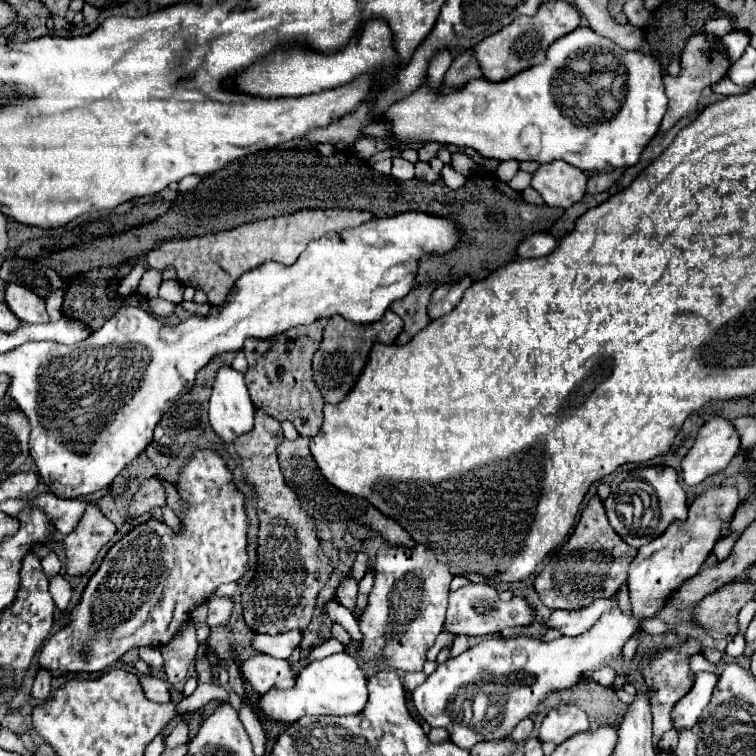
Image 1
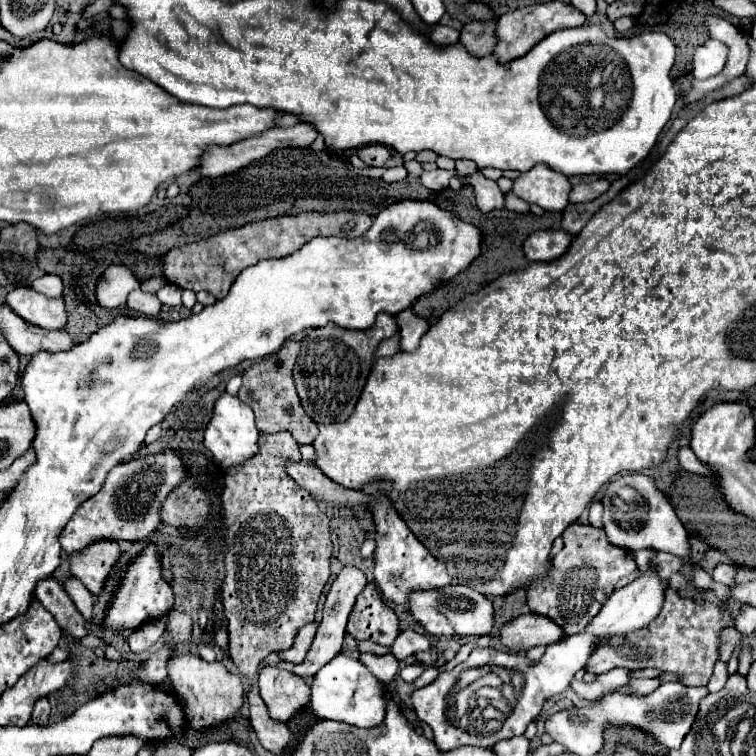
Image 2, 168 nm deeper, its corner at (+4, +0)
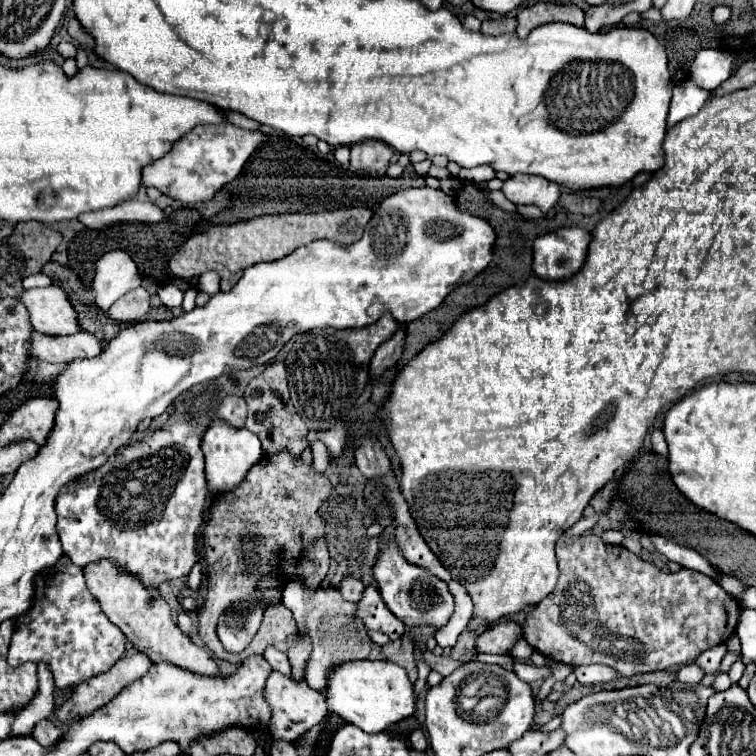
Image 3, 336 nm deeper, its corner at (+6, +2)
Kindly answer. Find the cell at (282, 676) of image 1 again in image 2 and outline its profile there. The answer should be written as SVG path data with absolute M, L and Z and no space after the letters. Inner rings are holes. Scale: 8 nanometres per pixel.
M264 666L260 672L258 688L270 718L280 724L288 724L304 710L304 706L308 706L310 686L290 670Z

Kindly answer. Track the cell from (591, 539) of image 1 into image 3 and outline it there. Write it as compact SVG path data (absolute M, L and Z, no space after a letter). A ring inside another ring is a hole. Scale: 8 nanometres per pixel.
M594 534L560 538L556 542L556 560L560 578L554 592L534 604L524 622L526 642L554 662L574 668L584 664L608 664L618 670L618 676L666 670L690 664L704 650L724 644L738 626L742 612L740 602L726 594L710 576L702 576L702 572L686 568L674 574L662 572L626 548L604 544Z

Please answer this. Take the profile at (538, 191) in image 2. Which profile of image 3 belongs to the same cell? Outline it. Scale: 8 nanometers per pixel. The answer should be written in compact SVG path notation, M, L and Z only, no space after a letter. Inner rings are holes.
M516 174L510 176L502 192L514 204L534 204L542 212L548 212L560 200L560 186L536 174Z

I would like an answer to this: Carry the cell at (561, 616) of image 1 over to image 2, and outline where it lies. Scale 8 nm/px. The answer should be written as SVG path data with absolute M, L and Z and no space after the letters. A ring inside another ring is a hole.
M530 612L506 622L500 630L500 642L512 652L520 654L532 646L552 644L562 634L564 632L560 630L560 626L556 626L550 618Z

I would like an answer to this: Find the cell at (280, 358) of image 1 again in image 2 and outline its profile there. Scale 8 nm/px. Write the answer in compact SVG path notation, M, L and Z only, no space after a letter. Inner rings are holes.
M286 342L276 354L268 356L266 362L252 366L242 374L242 386L238 392L238 398L248 404L256 416L256 428L262 434L276 434L276 432L290 432L298 444L312 444L318 428L316 424L306 416L302 410L300 398L294 388L292 380L292 368L296 362L296 356L300 352L300 342Z

